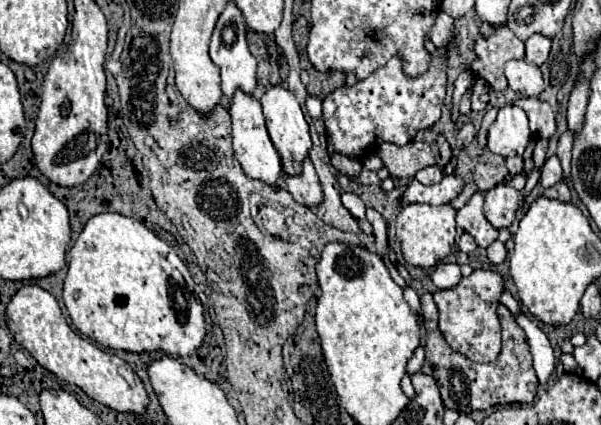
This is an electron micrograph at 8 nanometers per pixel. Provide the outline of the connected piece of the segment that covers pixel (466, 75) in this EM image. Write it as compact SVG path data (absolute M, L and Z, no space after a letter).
M465 70L459 74L457 82L455 82L455 92L453 92L453 114L451 114L451 120L457 122L459 120L459 102L461 102L461 96L465 94L467 88L471 88L475 82L475 76L471 70Z

